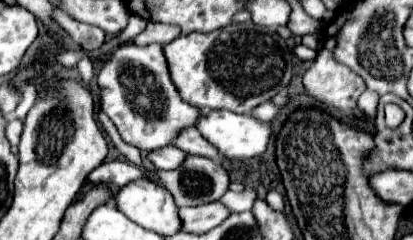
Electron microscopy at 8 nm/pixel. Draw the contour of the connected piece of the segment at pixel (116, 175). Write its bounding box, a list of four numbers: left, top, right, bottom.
[86,160,148,188]

